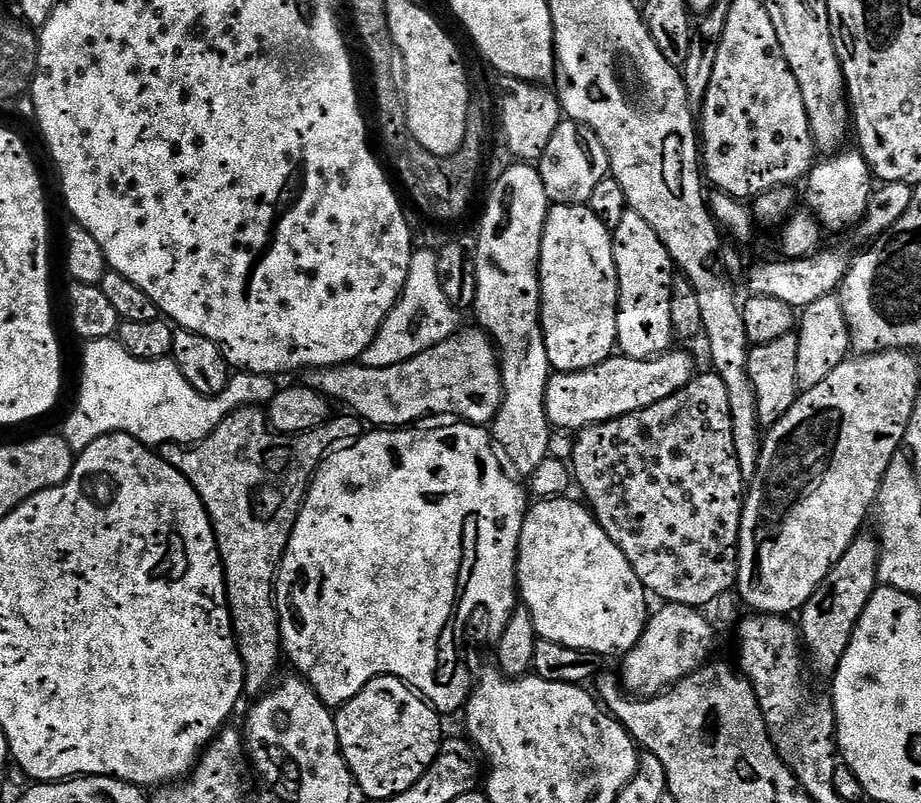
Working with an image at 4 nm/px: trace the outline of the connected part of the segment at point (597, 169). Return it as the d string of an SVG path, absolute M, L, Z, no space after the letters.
M561 119L558 130L554 130L554 138L550 138L550 146L540 155L538 161L542 186L546 186L546 194L552 204L588 204L598 183L610 176L608 155L602 142L585 124L578 124L575 120Z

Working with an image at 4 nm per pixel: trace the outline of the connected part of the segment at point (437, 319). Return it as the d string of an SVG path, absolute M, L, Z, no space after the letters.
M411 272L407 276L403 292L395 306L391 308L386 321L388 344L392 348L412 348L408 350L433 348L438 342L445 341L456 331L463 329L462 316L464 316L463 311L453 306L443 294L440 279L435 272L428 274Z

